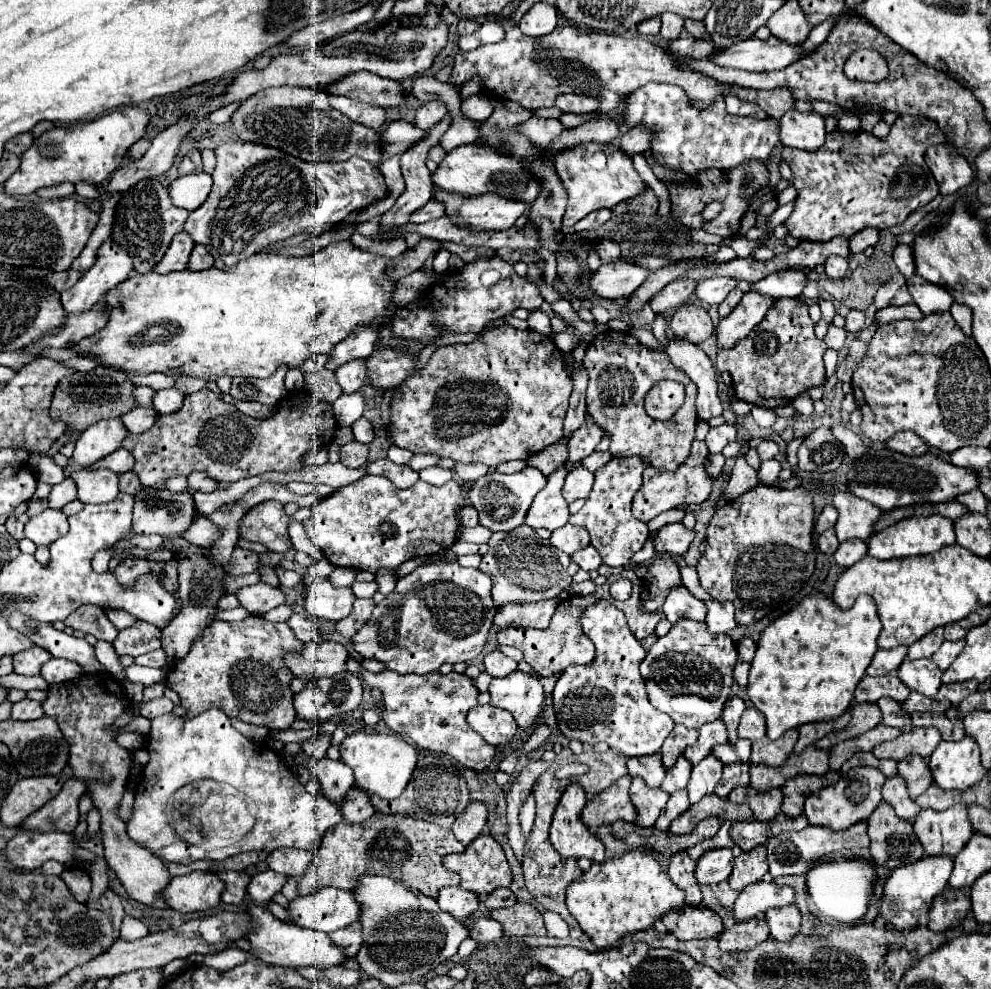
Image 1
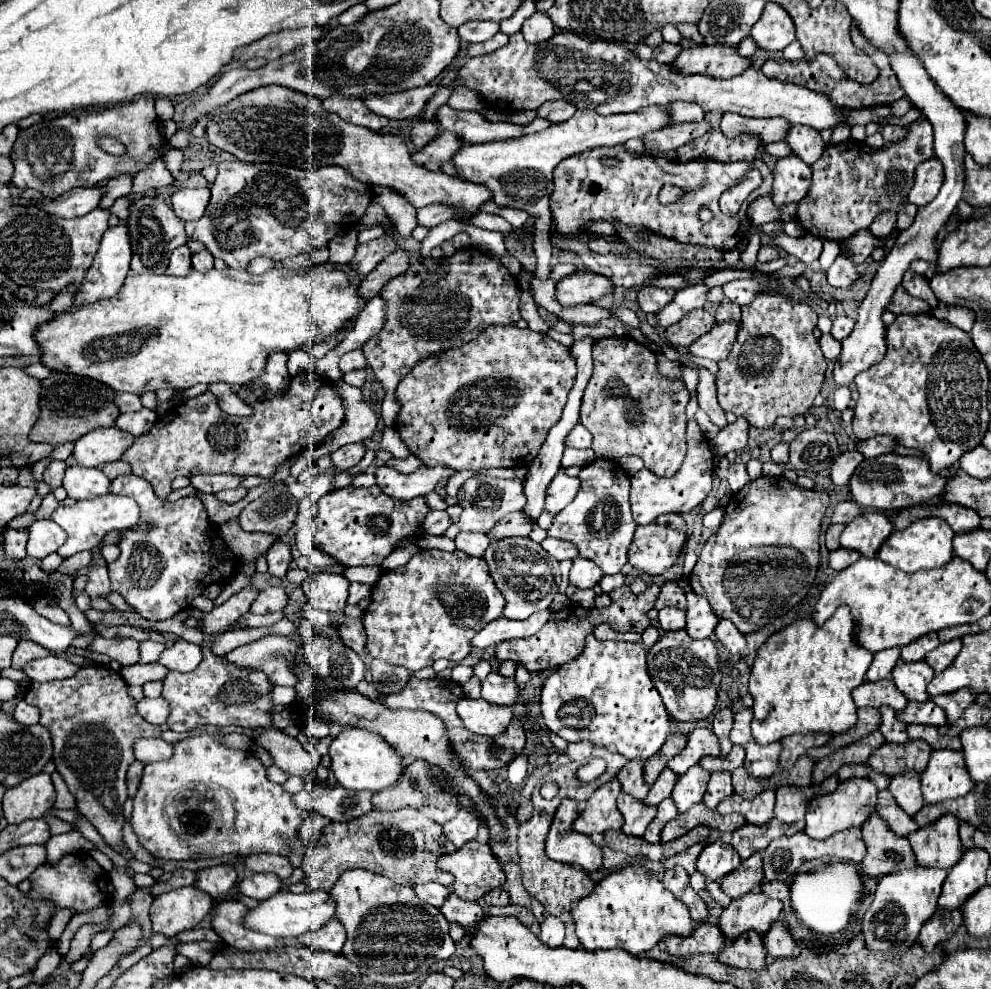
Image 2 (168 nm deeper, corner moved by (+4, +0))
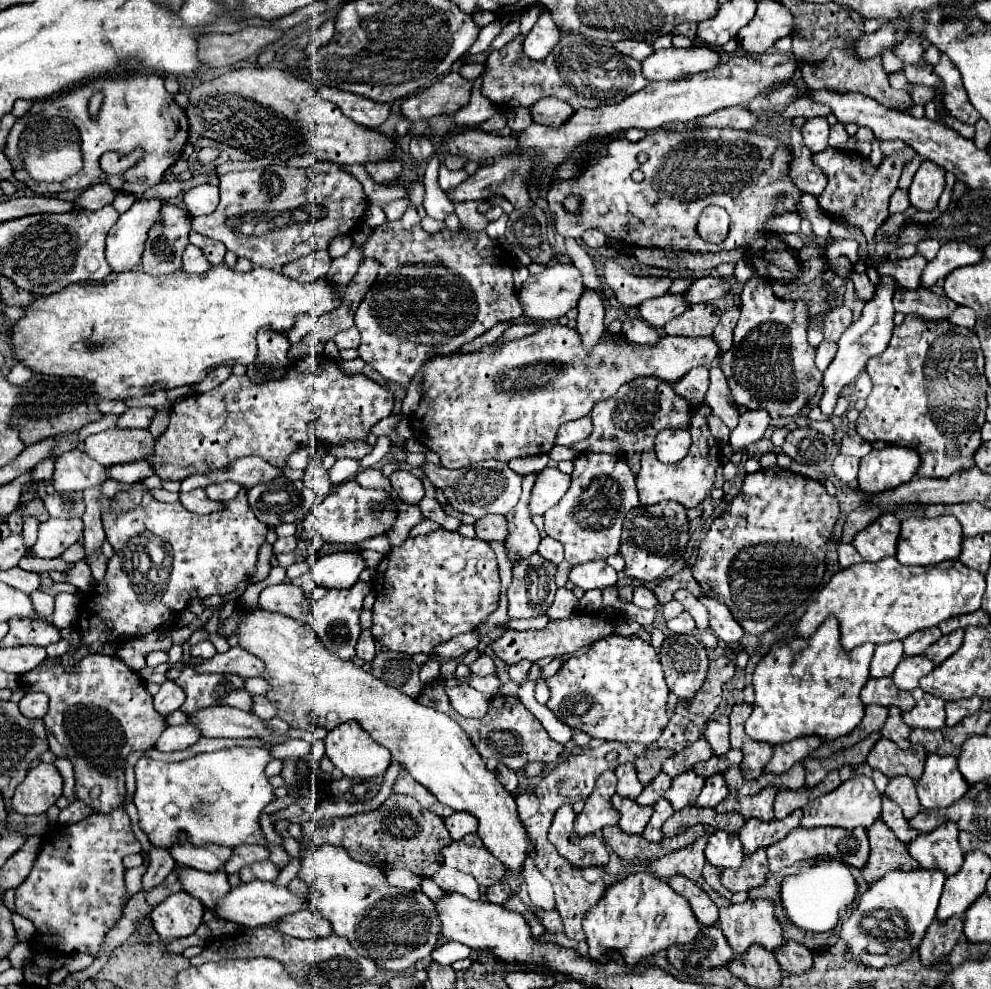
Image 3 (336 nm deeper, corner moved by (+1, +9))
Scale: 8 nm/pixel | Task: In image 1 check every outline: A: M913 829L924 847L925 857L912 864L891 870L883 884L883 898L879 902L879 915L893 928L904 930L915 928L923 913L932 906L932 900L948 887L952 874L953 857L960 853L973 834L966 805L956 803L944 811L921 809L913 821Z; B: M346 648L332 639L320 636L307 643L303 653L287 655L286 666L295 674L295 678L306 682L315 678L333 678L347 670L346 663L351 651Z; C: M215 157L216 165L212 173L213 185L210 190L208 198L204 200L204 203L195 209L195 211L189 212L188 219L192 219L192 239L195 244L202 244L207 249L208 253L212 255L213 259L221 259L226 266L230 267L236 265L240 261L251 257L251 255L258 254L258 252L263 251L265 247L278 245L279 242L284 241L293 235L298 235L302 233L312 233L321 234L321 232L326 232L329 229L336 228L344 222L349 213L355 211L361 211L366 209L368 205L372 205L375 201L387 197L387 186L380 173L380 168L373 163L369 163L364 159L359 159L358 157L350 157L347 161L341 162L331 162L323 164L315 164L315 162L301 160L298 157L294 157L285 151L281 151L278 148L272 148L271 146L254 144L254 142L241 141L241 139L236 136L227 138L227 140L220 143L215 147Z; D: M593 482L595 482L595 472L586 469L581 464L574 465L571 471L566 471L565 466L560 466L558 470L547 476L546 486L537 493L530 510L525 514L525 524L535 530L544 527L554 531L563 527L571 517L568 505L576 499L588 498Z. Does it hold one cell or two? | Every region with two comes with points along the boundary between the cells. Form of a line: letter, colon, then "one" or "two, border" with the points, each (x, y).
A: two, border (925, 855), (943, 854), (949, 855), (952, 858)
B: one
C: one
D: two, border (566, 471), (561, 494), (568, 504)

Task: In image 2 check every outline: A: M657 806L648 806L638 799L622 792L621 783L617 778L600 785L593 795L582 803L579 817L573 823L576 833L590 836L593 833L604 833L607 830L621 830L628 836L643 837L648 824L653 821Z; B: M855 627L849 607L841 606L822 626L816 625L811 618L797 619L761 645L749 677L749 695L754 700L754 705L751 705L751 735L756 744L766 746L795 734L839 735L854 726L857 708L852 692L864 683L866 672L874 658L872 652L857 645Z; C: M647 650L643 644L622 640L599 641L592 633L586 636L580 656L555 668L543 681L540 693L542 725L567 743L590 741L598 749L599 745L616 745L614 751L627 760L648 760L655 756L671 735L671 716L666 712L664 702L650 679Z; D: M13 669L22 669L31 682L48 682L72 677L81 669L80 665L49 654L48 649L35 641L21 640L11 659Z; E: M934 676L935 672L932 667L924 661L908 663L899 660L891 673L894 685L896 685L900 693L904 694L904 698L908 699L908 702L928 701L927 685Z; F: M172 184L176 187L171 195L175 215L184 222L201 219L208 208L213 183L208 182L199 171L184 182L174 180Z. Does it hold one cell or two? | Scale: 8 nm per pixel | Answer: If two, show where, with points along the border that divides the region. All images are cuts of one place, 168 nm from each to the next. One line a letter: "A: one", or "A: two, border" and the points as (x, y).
A: two, border (621, 791), (616, 798), (617, 810), (623, 818), (621, 829)
B: one
C: one
D: two, border (49, 654), (32, 659), (21, 668)
E: one
F: two, border (176, 189), (178, 187), (207, 187), (210, 189)

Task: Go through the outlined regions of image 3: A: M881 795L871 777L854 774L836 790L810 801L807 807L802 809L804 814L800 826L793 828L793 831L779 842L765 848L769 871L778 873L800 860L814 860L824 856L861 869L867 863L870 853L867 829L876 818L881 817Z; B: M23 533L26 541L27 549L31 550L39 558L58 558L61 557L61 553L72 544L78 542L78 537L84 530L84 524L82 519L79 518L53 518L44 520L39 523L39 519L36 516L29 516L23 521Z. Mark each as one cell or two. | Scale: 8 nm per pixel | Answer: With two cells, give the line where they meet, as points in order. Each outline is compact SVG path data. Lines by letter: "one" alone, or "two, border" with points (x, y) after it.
A: two, border (800, 826), (835, 825), (847, 828), (861, 826), (866, 829)
B: two, border (40, 523), (37, 526), (35, 541), (29, 549)

